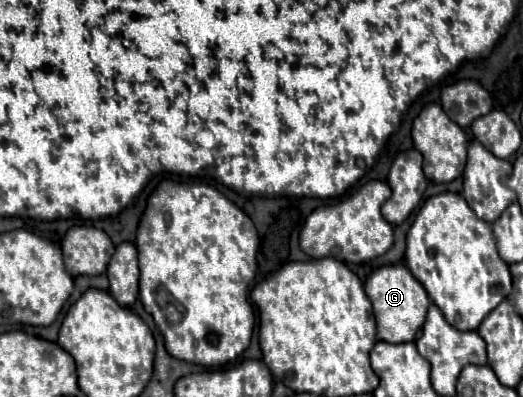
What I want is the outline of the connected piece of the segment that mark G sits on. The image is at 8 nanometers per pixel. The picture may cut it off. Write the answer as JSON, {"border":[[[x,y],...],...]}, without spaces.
{"border":[[[404,264],[382,266],[366,280],[364,288],[374,308],[374,320],[378,330],[376,338],[384,342],[412,342],[426,320],[430,298],[424,286],[410,274],[410,270]]]}

